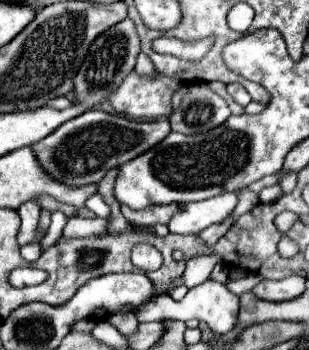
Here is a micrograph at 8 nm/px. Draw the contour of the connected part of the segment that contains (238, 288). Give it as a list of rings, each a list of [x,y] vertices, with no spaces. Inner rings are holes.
[[[249,273],[246,277],[237,280],[228,280],[226,283],[227,288],[234,294],[240,296],[243,292],[252,290],[263,277],[257,273]]]

